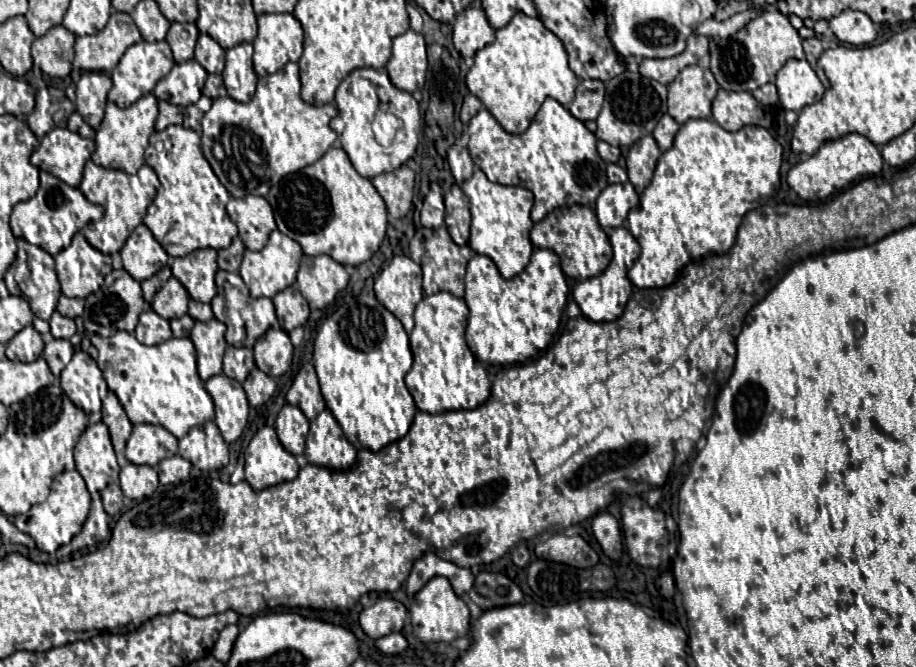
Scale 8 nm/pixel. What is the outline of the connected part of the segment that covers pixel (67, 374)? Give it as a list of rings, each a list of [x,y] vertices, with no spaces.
[[[76,351],[72,361],[64,367],[60,385],[70,401],[87,414],[100,412],[102,400],[109,392],[96,361],[84,351]]]

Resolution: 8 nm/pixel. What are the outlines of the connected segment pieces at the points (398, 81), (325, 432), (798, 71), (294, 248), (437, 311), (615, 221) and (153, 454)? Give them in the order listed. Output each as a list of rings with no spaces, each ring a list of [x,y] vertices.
[[[412,29],[394,37],[392,57],[386,65],[390,81],[408,93],[424,87],[426,77],[426,43],[424,37]]]
[[[326,409],[322,411],[312,423],[310,423],[310,433],[306,437],[306,449],[304,457],[312,465],[322,465],[322,467],[352,467],[356,461],[358,449],[344,439],[344,433],[332,413]]]
[[[788,59],[776,75],[776,87],[780,105],[792,111],[800,111],[824,95],[824,87],[806,59]]]
[[[272,231],[262,251],[246,251],[240,265],[240,277],[250,289],[250,297],[274,297],[278,291],[294,285],[302,255],[302,247],[294,239],[282,235],[280,231]]]
[[[452,293],[426,295],[414,313],[416,325],[410,333],[410,349],[414,365],[406,375],[406,387],[420,411],[444,413],[460,409],[476,409],[490,397],[490,381],[484,365],[466,345],[464,331],[468,323],[468,305]]]
[[[632,183],[608,185],[596,199],[594,207],[600,227],[606,231],[620,227],[626,221],[628,211],[636,207],[636,203],[638,203],[638,193],[634,191]]]
[[[136,425],[126,443],[126,459],[134,465],[156,467],[160,459],[178,453],[178,439],[160,425]]]

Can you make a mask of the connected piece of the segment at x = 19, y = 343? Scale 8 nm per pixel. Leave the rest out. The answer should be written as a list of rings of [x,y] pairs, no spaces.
[[[30,325],[10,339],[10,343],[6,345],[6,357],[12,361],[30,363],[42,355],[42,349],[44,349],[42,335]]]

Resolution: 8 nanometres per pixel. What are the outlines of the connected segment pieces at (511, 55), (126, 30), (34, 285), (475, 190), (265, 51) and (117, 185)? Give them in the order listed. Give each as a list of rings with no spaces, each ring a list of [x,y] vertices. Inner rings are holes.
[[[516,13],[512,21],[496,31],[496,41],[480,49],[466,75],[466,87],[476,95],[508,133],[524,133],[546,97],[568,107],[574,99],[578,79],[568,65],[568,53],[536,17]]]
[[[114,11],[102,31],[76,39],[74,65],[82,71],[110,73],[118,65],[124,51],[140,41],[142,35],[132,17],[128,13]]]
[[[18,239],[18,241],[20,241],[20,251],[26,253],[30,277],[24,283],[18,283],[14,279],[16,265],[12,265],[8,269],[8,273],[4,275],[6,287],[8,287],[10,295],[24,297],[30,303],[30,309],[36,317],[48,321],[50,315],[54,313],[58,297],[60,297],[60,283],[56,279],[54,259],[44,249],[28,245],[24,239]]]
[[[478,167],[474,175],[462,183],[462,191],[470,201],[470,213],[472,213],[468,245],[476,253],[490,257],[504,279],[512,279],[528,265],[532,255],[532,243],[528,239],[528,231],[532,229],[530,209],[534,203],[534,195],[526,187],[492,183]]]
[[[264,13],[258,17],[258,35],[254,39],[254,71],[258,77],[276,73],[288,61],[302,55],[304,31],[290,13]]]
[[[88,161],[86,167],[84,167],[84,179],[82,179],[80,191],[84,193],[84,197],[88,201],[100,203],[104,207],[104,217],[102,217],[102,221],[96,221],[96,223],[90,223],[90,225],[82,227],[82,235],[88,239],[88,243],[94,249],[98,249],[104,255],[114,255],[122,249],[122,245],[126,243],[126,239],[130,235],[130,229],[134,229],[136,225],[142,223],[142,219],[146,215],[146,209],[152,201],[152,199],[138,199],[134,195],[134,191],[130,189],[128,177],[130,175],[126,175],[124,171],[106,169],[106,167],[94,165],[92,161]]]

